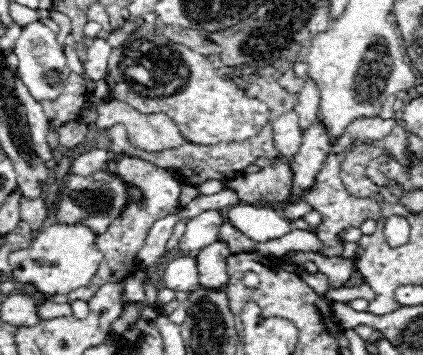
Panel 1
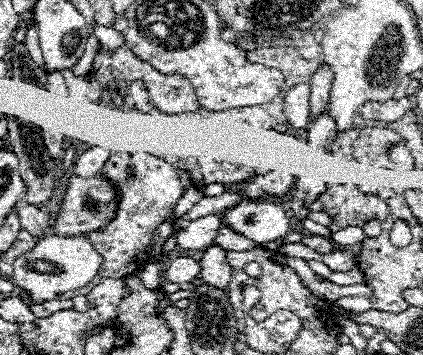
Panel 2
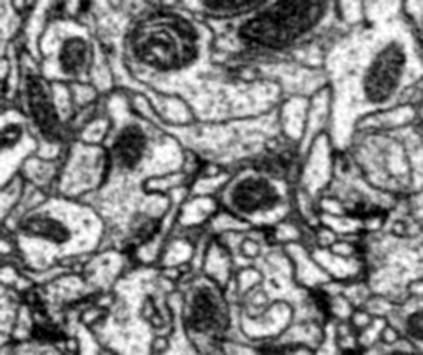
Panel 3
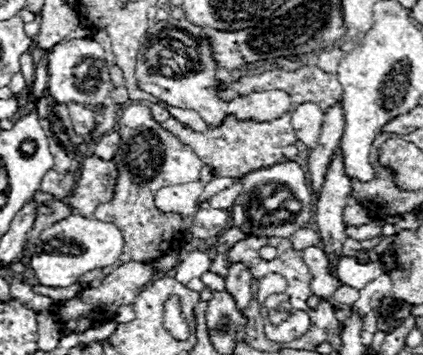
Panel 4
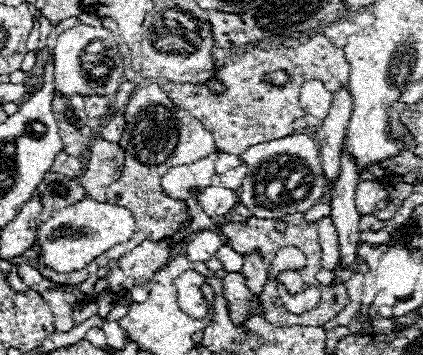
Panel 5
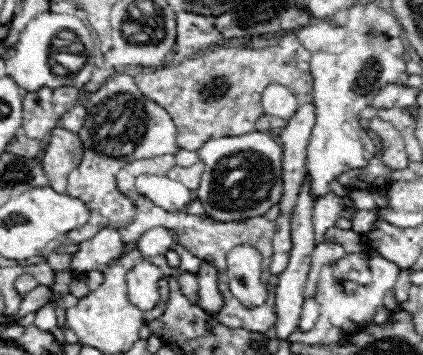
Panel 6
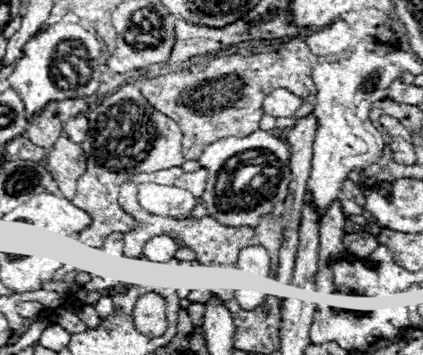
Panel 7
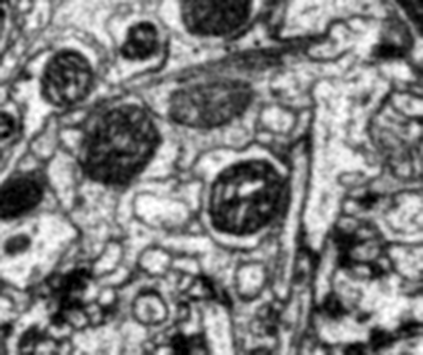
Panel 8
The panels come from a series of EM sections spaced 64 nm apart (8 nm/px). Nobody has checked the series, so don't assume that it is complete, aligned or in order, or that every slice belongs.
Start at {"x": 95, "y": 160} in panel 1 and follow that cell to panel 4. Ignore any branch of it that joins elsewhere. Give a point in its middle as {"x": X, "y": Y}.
{"x": 106, "y": 148}

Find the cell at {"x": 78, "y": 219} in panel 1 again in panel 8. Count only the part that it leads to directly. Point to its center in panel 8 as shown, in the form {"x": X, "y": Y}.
{"x": 64, "y": 172}

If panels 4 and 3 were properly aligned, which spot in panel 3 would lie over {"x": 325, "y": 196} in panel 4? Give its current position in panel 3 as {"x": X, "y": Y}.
{"x": 306, "y": 189}

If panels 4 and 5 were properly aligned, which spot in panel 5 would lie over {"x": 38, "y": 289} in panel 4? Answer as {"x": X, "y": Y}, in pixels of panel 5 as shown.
{"x": 53, "y": 271}

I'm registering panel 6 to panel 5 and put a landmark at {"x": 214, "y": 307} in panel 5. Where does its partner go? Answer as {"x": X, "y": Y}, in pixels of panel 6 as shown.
{"x": 165, "y": 301}

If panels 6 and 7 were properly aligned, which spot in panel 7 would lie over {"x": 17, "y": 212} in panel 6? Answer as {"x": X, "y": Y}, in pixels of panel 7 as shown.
{"x": 25, "y": 215}

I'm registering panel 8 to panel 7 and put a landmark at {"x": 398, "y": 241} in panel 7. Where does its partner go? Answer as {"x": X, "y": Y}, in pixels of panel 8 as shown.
{"x": 397, "y": 251}

